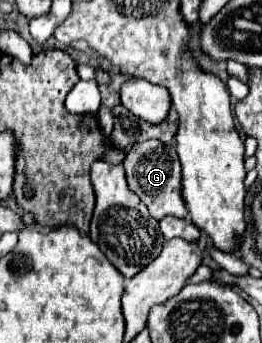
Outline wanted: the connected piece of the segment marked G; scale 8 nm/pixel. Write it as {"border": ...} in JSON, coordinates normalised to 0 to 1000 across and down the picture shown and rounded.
{"border":[[[557,408],[534,420],[511,420],[504,437],[473,461],[481,490],[481,525],[504,560],[527,566],[527,577],[565,601],[573,630],[611,641],[626,630],[672,630],[710,636],[710,589],[695,589],[695,496],[672,455],[649,455],[626,437],[626,420],[603,408]]]}

